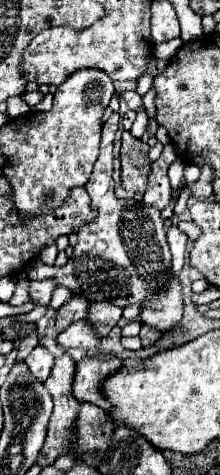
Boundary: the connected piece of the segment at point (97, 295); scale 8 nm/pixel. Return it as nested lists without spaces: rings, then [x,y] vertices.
[[[120,115],[112,117],[102,127],[100,157],[94,165],[90,181],[84,185],[96,209],[96,219],[84,223],[78,229],[78,243],[72,257],[64,267],[46,267],[50,273],[42,273],[42,261],[34,259],[26,267],[26,275],[34,279],[58,279],[60,285],[86,297],[88,301],[110,301],[118,307],[140,305],[140,319],[152,329],[166,331],[176,327],[182,319],[182,283],[172,273],[170,249],[166,243],[166,219],[162,211],[146,205],[146,209],[132,209],[132,205],[114,195],[112,181],[112,143],[118,129]]]

